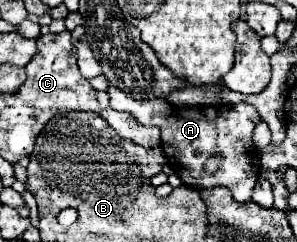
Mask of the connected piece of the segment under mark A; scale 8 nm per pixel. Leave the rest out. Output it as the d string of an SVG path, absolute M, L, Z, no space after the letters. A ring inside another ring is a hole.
M114 86L108 88L108 94L110 94L110 108L128 110L128 112L132 112L132 116L134 116L140 124L152 124L152 126L158 126L158 128L162 130L162 152L164 152L168 164L172 166L172 170L176 172L176 176L178 176L186 186L192 186L192 188L226 186L238 202L248 202L248 200L250 200L252 190L254 190L254 184L256 184L256 180L258 180L258 176L260 176L260 162L258 162L256 146L254 146L254 142L252 142L252 135L256 123L260 122L261 118L254 106L240 102L238 104L228 104L228 107L225 108L220 108L220 106L192 106L192 108L180 108L180 106L168 104L168 102L162 100L162 98L134 100L132 96L128 96L126 92L122 92L122 90L114 88ZM230 110L236 110L236 116L232 116ZM212 154L222 154L222 156L228 160L228 164L222 164L216 174L206 174L206 172L204 172L204 164L206 164L206 158L212 156Z

